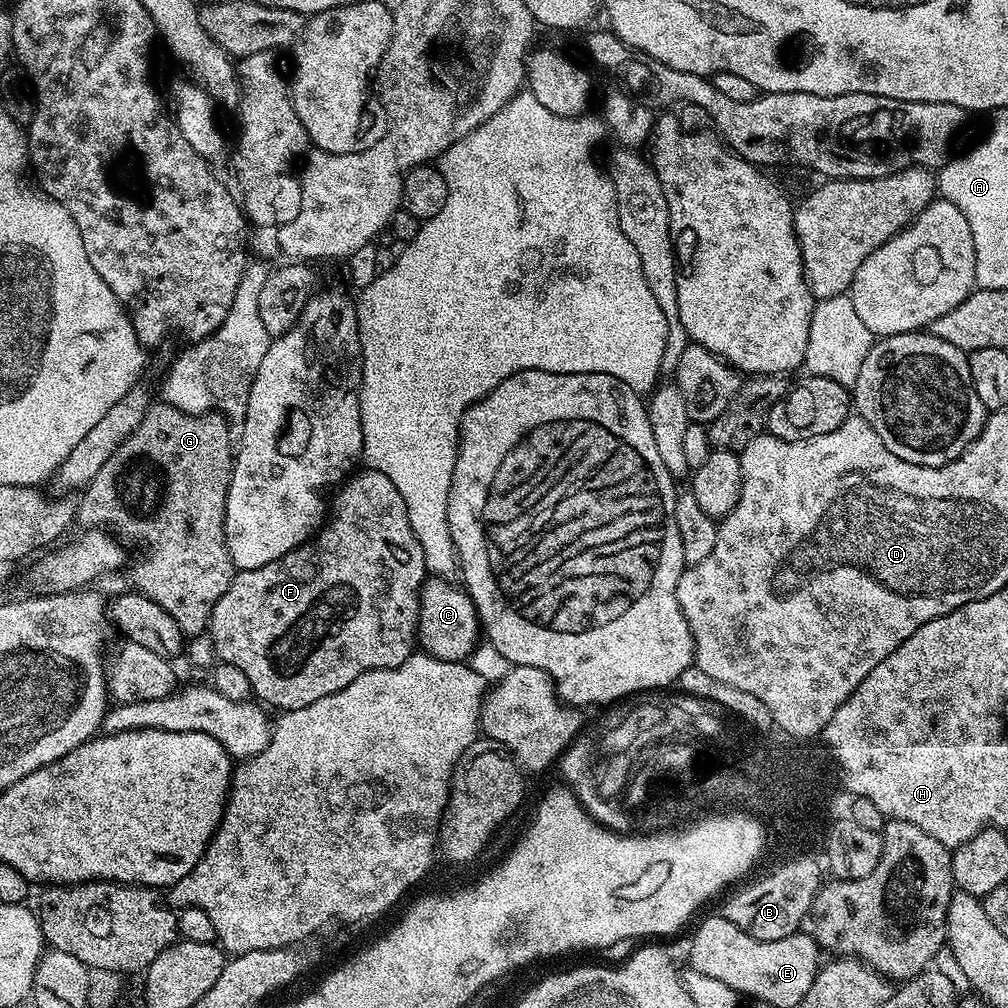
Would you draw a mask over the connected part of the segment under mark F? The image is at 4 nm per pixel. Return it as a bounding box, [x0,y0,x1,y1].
[210,470,426,712]

